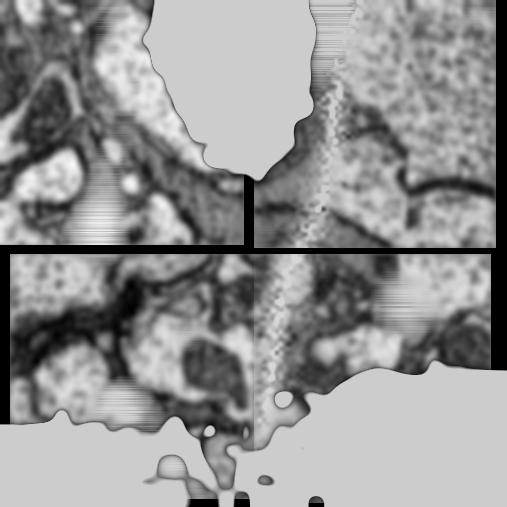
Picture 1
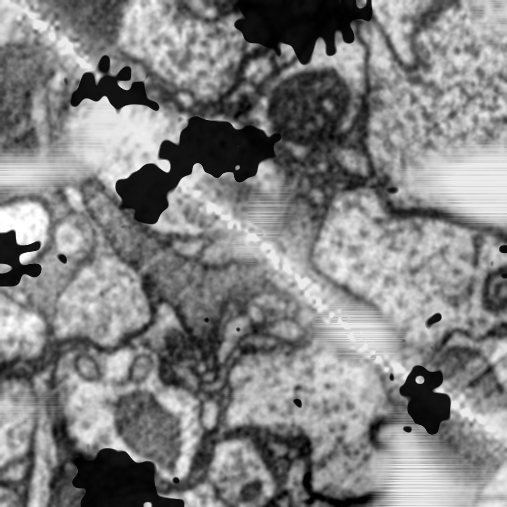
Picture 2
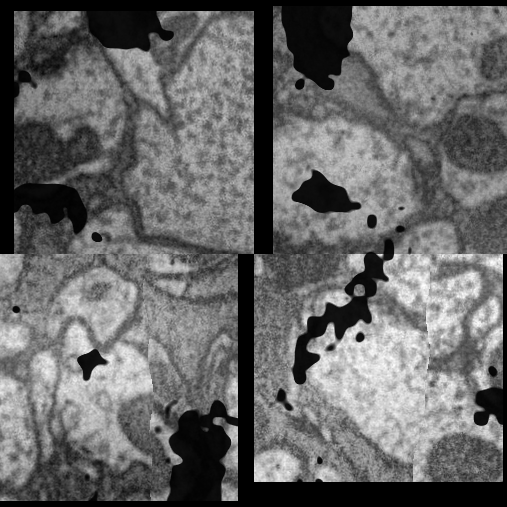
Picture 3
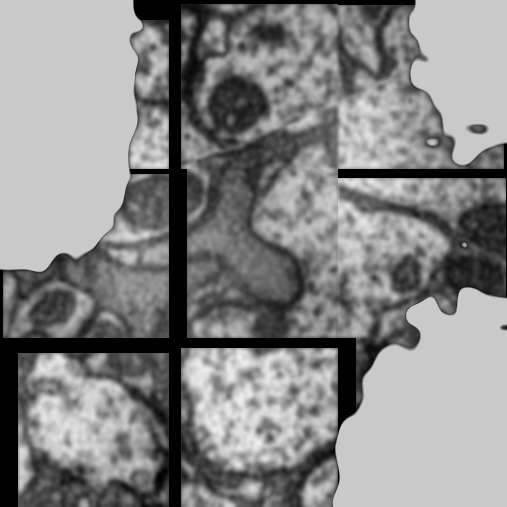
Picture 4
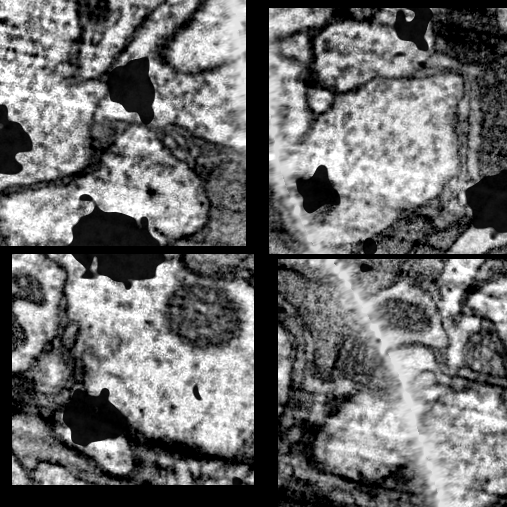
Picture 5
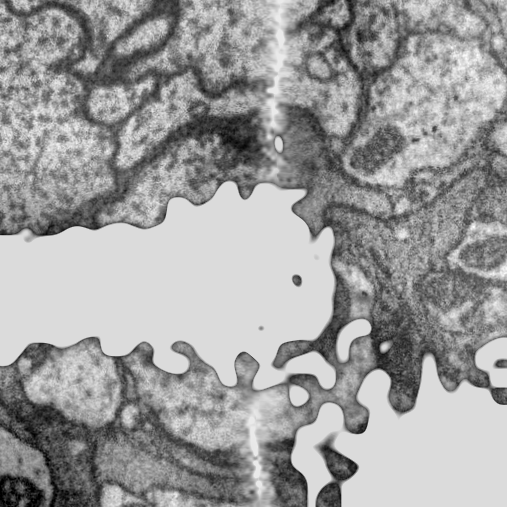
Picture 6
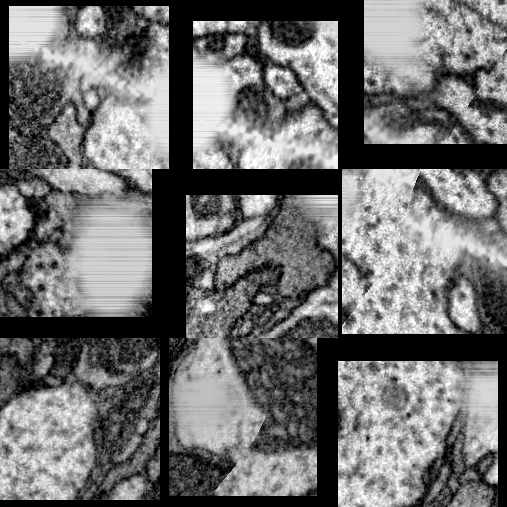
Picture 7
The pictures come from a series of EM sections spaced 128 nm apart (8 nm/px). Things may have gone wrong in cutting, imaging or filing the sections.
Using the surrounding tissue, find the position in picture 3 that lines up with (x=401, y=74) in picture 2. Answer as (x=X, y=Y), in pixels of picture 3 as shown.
(x=142, y=106)

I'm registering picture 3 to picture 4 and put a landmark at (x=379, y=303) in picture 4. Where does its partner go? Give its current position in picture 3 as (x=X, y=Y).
(x=456, y=90)

